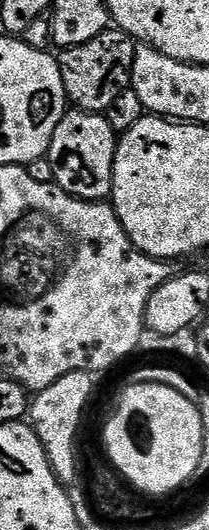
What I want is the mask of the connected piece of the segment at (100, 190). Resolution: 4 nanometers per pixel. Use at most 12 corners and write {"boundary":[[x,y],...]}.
{"boundary":[[66,111],[47,159],[80,200],[113,190],[118,133],[104,115]]}

